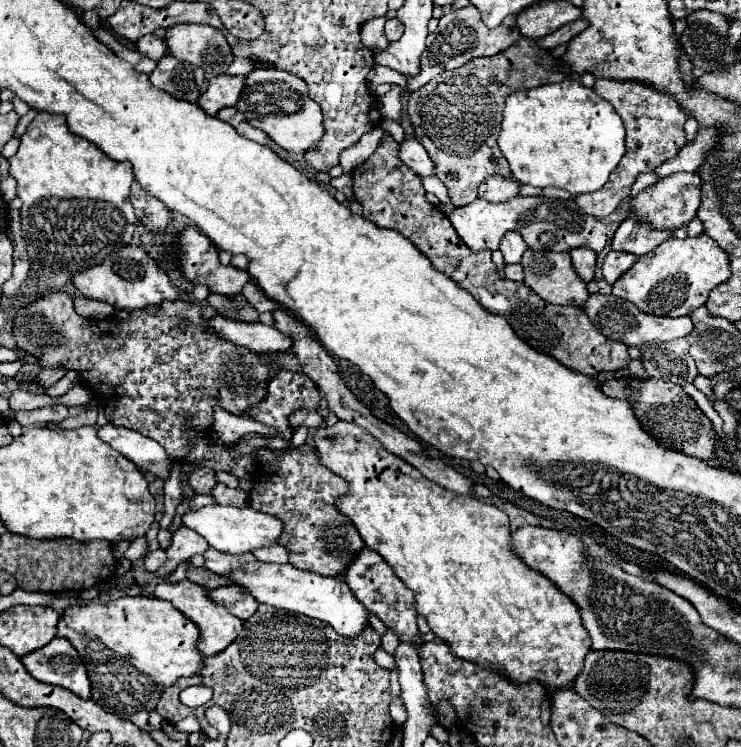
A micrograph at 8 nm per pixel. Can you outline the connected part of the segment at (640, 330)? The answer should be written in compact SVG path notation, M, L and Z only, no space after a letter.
M590 294L590 298L584 304L586 316L590 318L590 322L610 340L618 340L626 346L642 346L644 342L654 342L654 340L676 340L676 338L684 338L686 334L692 332L692 322L688 316L684 318L670 318L670 316L650 316L644 314L642 310L638 310L634 304L630 304L628 300L616 298L614 294Z

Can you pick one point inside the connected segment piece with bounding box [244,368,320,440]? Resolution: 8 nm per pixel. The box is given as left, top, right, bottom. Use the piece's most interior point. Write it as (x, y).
(289, 391)

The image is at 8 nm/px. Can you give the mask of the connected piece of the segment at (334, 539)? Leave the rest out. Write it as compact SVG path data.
M304 444L286 452L276 464L261 464L254 473L250 506L284 522L280 544L290 554L290 564L322 576L340 576L352 556L364 546L352 522L334 508L334 502L348 490L348 484L318 462L312 446Z

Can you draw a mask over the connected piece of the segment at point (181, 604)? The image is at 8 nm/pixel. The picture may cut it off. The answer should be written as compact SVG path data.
M164 580L164 582L160 582L156 586L154 596L172 602L172 606L176 610L180 610L192 622L196 622L196 626L200 628L198 648L200 648L200 652L204 656L214 656L214 654L222 652L234 640L234 636L238 636L240 630L242 630L242 620L238 620L236 616L226 612L226 608L222 608L220 604L214 604L214 600L210 600L210 596L208 596L208 590L204 586L200 586L200 584L190 582L190 580L182 580L182 582L176 582L176 584Z

